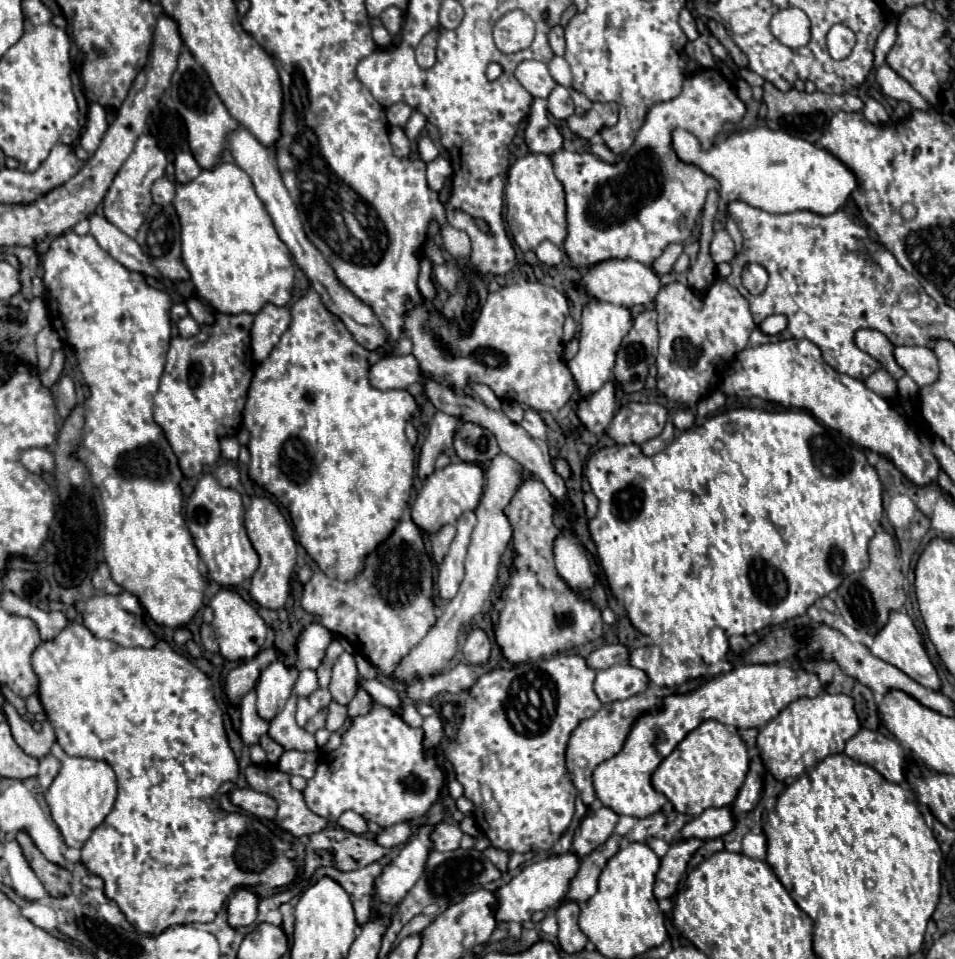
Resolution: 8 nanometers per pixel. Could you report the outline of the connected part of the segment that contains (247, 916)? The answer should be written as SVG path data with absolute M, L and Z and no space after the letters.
M239 888L227 904L229 926L241 928L253 924L258 916L258 902L259 898L253 892L249 892L247 888Z

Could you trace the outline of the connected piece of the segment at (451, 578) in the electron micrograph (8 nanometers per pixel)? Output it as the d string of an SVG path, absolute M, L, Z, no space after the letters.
M457 536L455 538L459 544L453 544L447 552L447 556L443 558L441 566L439 566L439 580L437 580L437 586L439 586L439 594L441 598L445 600L451 600L461 582L463 582L463 576L465 576L465 554L467 554L467 546L465 546L465 538L463 536Z

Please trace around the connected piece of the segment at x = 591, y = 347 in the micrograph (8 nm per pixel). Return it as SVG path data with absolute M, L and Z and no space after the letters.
M589 294L589 301L583 308L581 314L581 332L579 332L579 352L577 356L567 362L579 392L591 394L595 390L599 390L607 380L613 378L613 368L615 368L615 358L617 358L617 350L621 346L621 340L627 336L627 332L633 326L633 314L631 310L624 306L609 304L611 302L601 302L601 300L593 300Z

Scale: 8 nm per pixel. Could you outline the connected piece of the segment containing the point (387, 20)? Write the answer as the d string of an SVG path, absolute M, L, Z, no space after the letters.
M387 8L387 10L379 16L379 20L381 20L383 26L389 30L389 34L395 36L397 32L401 31L404 16L399 8Z

